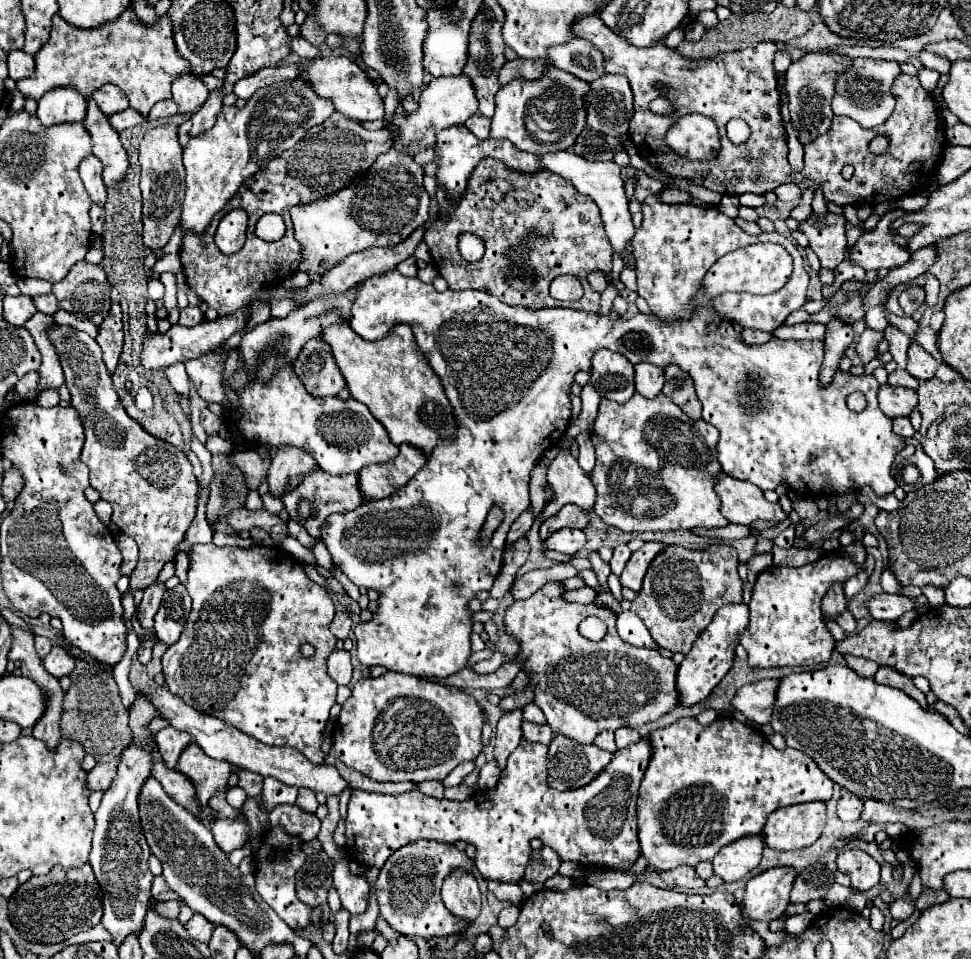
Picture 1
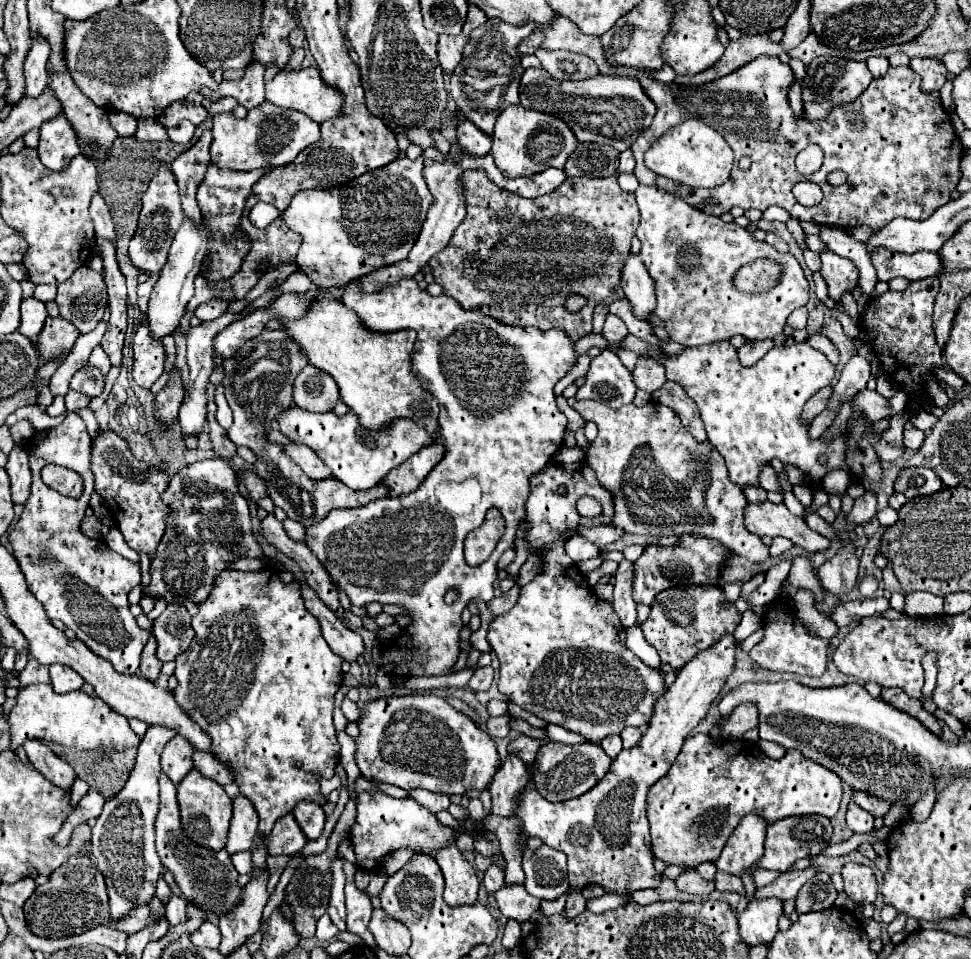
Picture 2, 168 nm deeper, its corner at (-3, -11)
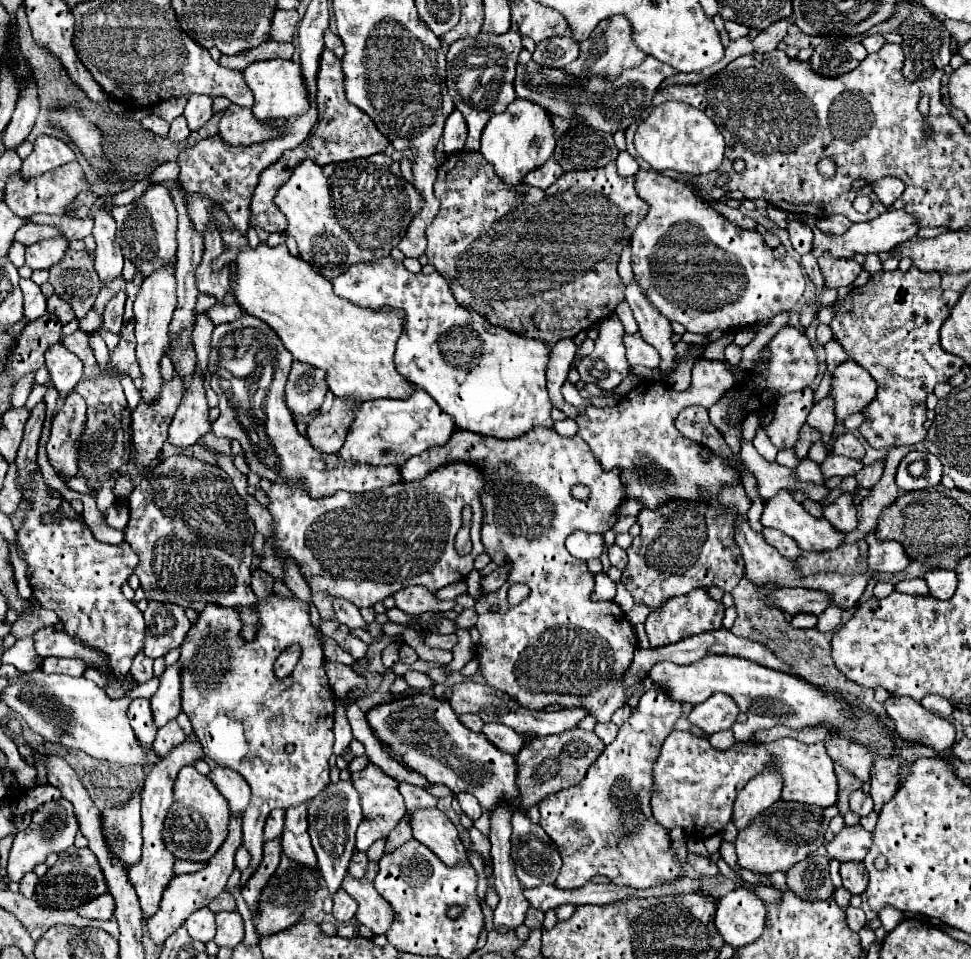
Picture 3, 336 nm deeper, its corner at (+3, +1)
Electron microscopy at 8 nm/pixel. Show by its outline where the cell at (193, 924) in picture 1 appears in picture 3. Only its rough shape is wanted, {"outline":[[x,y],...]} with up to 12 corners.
{"outline":[[208,908],[184,926],[194,940],[214,940],[216,922]]}

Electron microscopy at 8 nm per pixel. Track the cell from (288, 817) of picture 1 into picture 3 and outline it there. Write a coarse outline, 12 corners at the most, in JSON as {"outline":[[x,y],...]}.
{"outline":[[272,810],[264,840],[276,840],[284,832],[284,810]]}

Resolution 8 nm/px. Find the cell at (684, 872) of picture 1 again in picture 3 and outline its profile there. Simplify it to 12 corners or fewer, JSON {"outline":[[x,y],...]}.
{"outline":[[688,854],[686,862],[698,876],[716,876],[718,868],[710,858]]}

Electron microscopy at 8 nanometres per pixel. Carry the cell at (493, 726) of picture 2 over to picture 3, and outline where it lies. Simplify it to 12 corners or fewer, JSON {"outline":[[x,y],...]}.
{"outline":[[462,714],[460,720],[472,732],[480,732],[484,720],[474,714]]}

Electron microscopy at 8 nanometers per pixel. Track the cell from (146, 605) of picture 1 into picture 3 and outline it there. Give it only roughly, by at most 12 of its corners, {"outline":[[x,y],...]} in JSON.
{"outline":[[140,650],[132,676],[142,684],[152,678],[152,660]]}

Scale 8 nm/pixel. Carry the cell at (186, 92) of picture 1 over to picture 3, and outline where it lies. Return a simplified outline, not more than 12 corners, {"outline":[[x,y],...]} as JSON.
{"outline":[[184,116],[170,122],[170,140],[182,142],[188,138]]}

